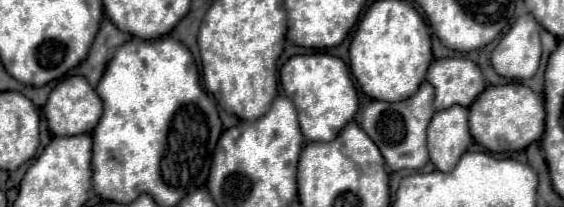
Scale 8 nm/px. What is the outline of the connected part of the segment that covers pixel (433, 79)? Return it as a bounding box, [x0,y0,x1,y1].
[427,58,485,110]

